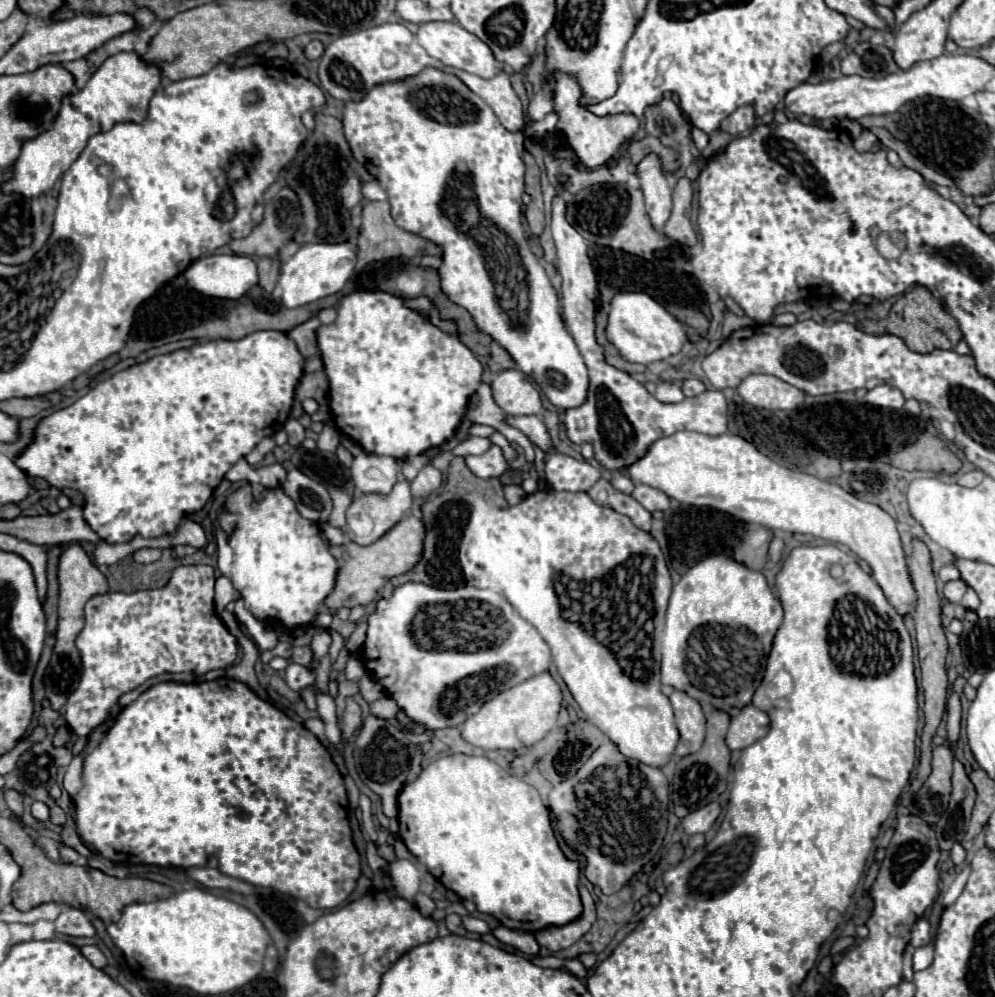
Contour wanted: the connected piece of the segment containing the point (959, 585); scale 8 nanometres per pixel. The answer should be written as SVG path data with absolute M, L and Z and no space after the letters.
M962 580L946 582L946 586L944 586L944 598L946 598L948 602L960 602L962 596L964 596L964 592L966 592L966 588L968 588L968 586L966 586Z

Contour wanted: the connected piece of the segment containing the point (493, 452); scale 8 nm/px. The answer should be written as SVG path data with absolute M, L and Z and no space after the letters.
M490 446L490 450L486 450L480 456L466 456L466 466L480 478L500 476L508 468L502 448L498 446Z

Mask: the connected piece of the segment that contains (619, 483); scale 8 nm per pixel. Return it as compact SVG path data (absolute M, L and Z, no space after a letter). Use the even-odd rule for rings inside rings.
M614 474L610 482L612 482L612 486L614 486L616 490L620 490L620 492L624 492L624 494L630 494L630 492L634 490L634 484L632 484L632 480L630 480L626 474Z

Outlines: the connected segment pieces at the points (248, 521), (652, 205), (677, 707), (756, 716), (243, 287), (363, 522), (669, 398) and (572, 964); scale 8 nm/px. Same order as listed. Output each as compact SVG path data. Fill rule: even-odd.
M282 488L266 490L264 498L254 500L248 510L242 512L242 520L230 536L230 548L234 552L232 584L240 590L246 610L250 610L258 620L278 620L284 626L310 624L314 620L314 610L334 588L336 560L322 540L318 524L300 518L296 502L292 502Z
M648 154L636 168L636 176L640 180L646 212L652 220L652 226L662 232L666 220L670 218L672 210L672 192L666 176L660 170L660 158L656 154Z
M674 692L670 696L670 702L674 708L674 716L676 716L676 728L680 732L680 742L674 750L674 756L682 758L682 756L688 756L700 750L700 746L706 742L708 716L705 715L706 718L704 718L700 704L684 692Z
M748 704L732 718L726 734L726 746L730 750L742 750L752 742L760 740L768 732L768 726L770 726L768 714Z
M208 256L196 260L186 272L184 272L188 284L214 298L240 298L244 296L252 286L258 284L258 272L256 264L248 256Z
M402 480L396 482L394 490L388 494L364 494L364 492L356 492L352 506L346 512L348 518L348 530L346 536L362 546L368 546L372 542L376 542L382 534L386 534L396 522L400 522L404 518L404 514L408 512L408 508L412 506L412 494L410 494L410 482ZM354 518L358 518L358 526L354 526Z
M660 382L654 396L656 396L660 402L664 402L664 404L676 404L676 402L682 402L682 400L684 400L684 394L682 394L680 386L670 384L670 382Z
M566 959L563 963L565 969L572 973L577 978L586 978L587 977L587 970L585 969L584 965L580 963L577 959Z

